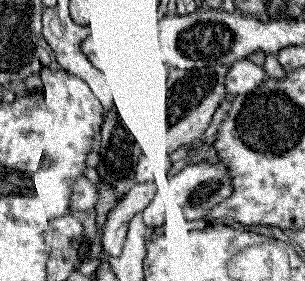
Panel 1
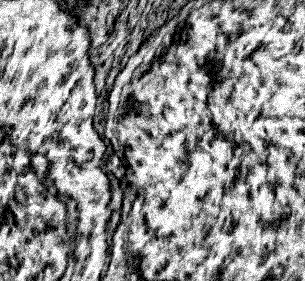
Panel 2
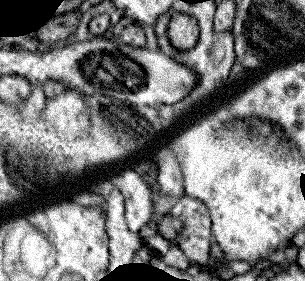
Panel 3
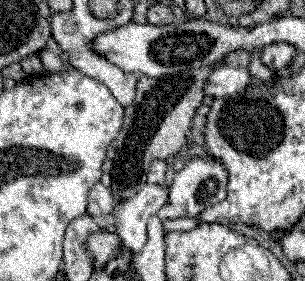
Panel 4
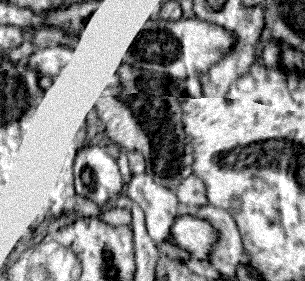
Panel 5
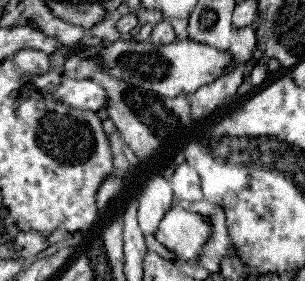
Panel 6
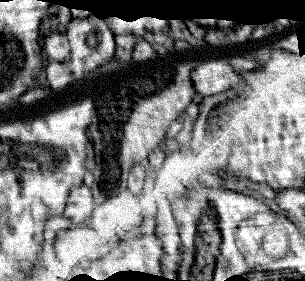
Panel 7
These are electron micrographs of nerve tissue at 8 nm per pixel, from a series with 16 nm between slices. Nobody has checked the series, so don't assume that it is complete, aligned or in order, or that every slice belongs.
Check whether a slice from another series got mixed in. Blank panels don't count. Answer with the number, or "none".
2

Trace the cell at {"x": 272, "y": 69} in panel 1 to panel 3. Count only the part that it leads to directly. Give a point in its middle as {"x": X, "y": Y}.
{"x": 36, "y": 101}

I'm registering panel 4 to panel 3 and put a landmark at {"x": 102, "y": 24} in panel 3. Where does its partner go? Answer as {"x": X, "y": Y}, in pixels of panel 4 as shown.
{"x": 191, "y": 5}

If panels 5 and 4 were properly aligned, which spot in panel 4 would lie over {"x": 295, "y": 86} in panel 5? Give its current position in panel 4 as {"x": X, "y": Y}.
{"x": 38, "y": 90}

